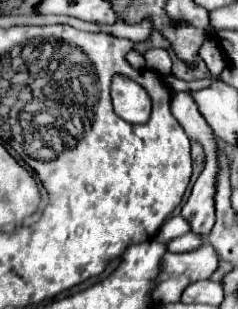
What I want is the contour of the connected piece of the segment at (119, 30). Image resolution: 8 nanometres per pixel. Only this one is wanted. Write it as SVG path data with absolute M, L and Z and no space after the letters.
M146 19L142 23L134 23L134 25L116 23L116 25L106 25L106 31L112 31L118 37L132 39L134 43L140 43L140 41L148 41L150 39L150 35L154 31L154 23L152 23L152 19Z

